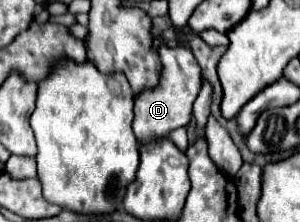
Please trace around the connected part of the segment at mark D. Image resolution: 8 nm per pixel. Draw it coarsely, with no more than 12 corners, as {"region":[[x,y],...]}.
{"region":[[187,44],[157,48],[159,86],[135,96],[139,142],[187,126],[203,84]]}

